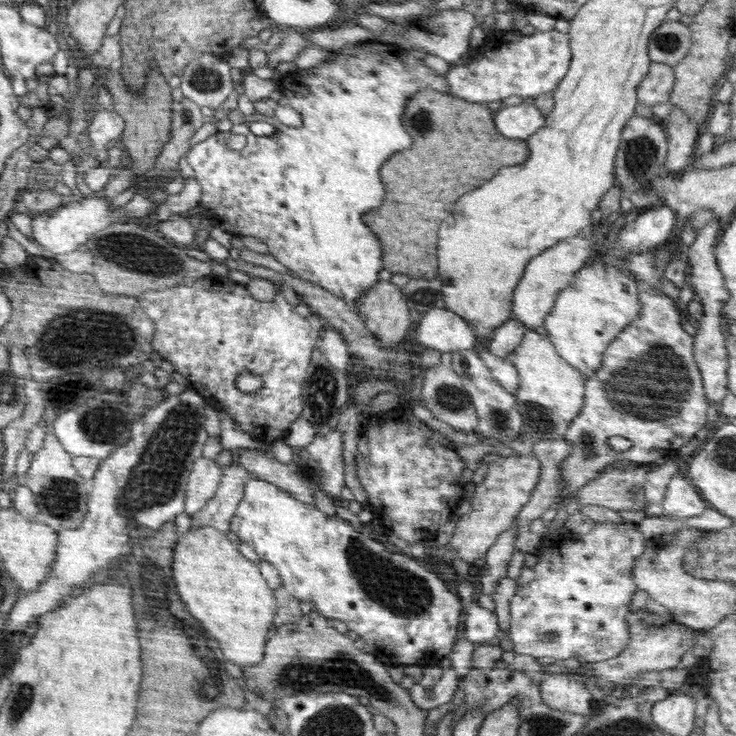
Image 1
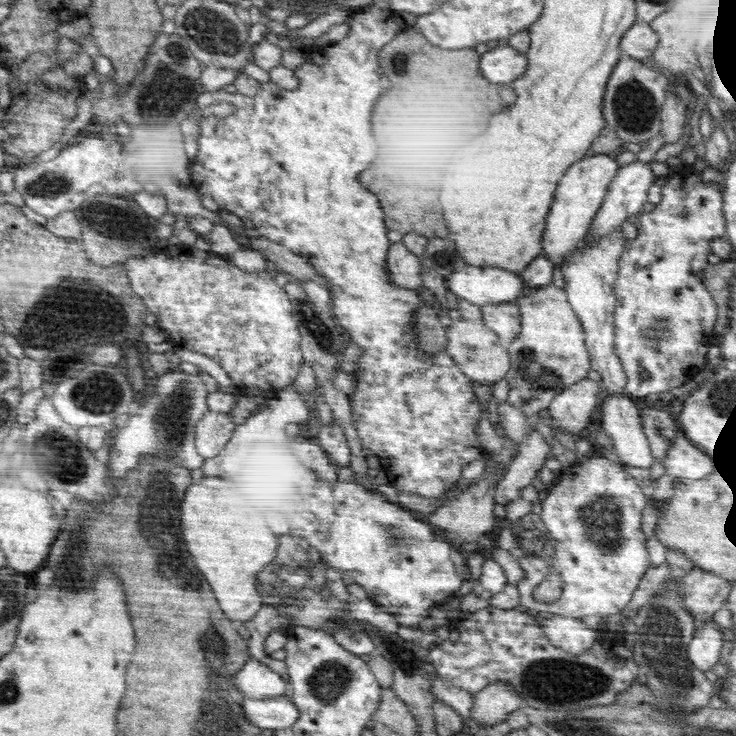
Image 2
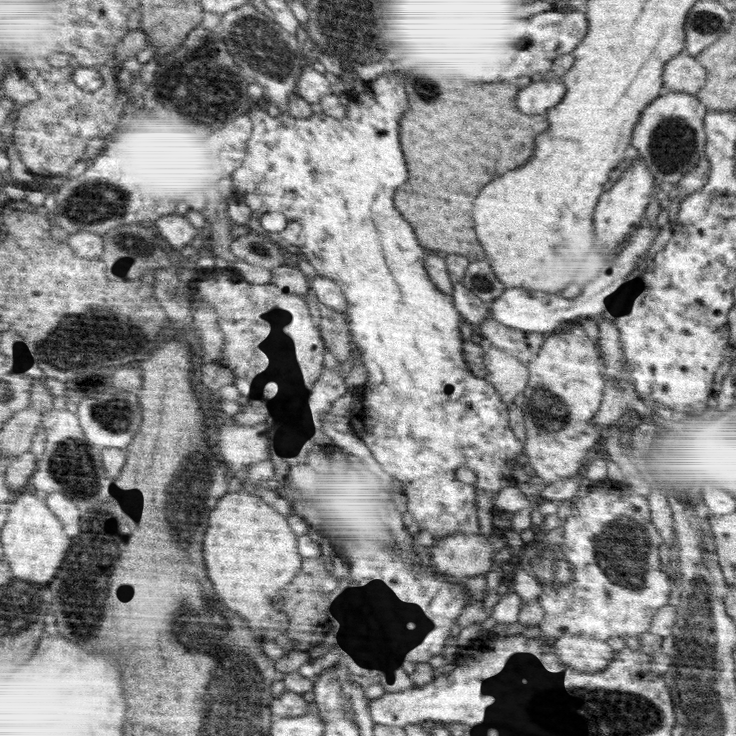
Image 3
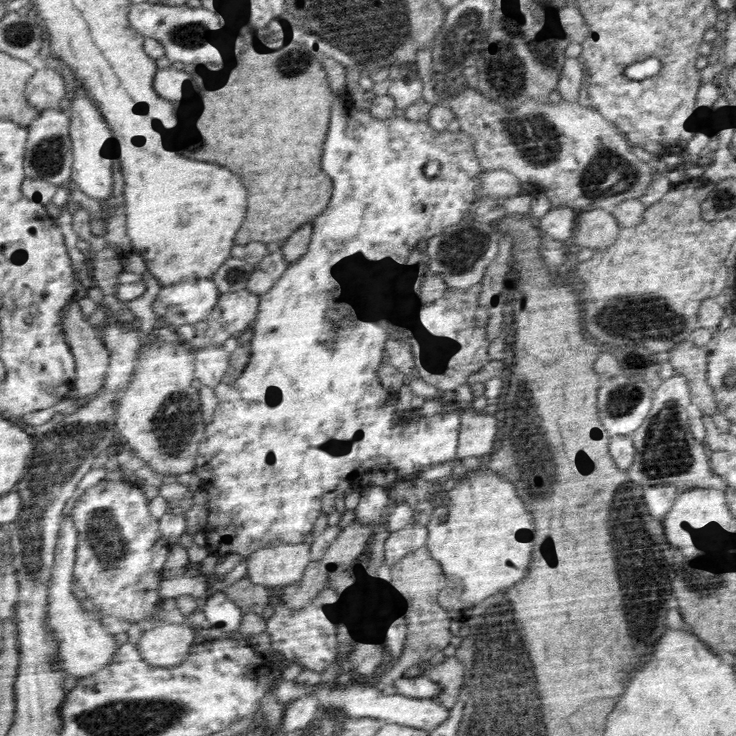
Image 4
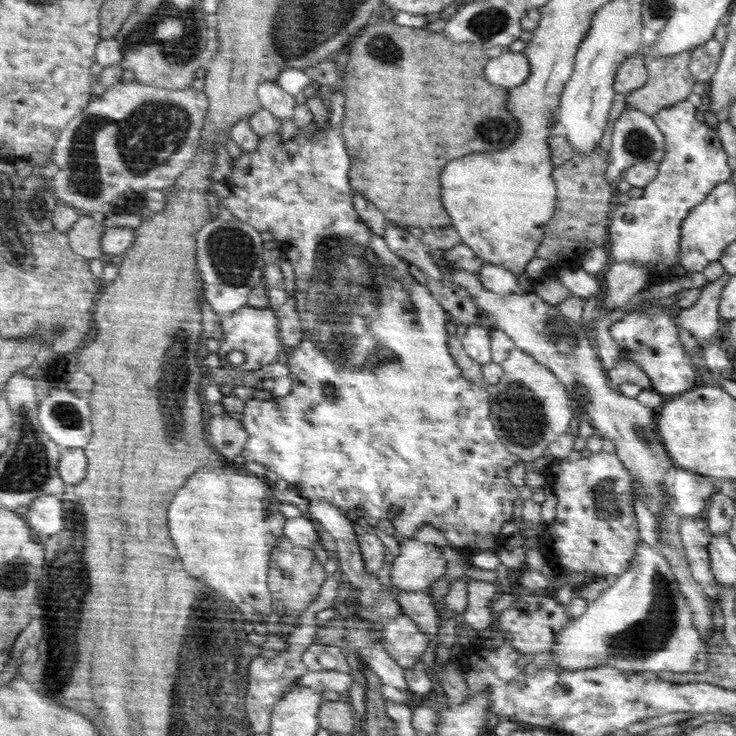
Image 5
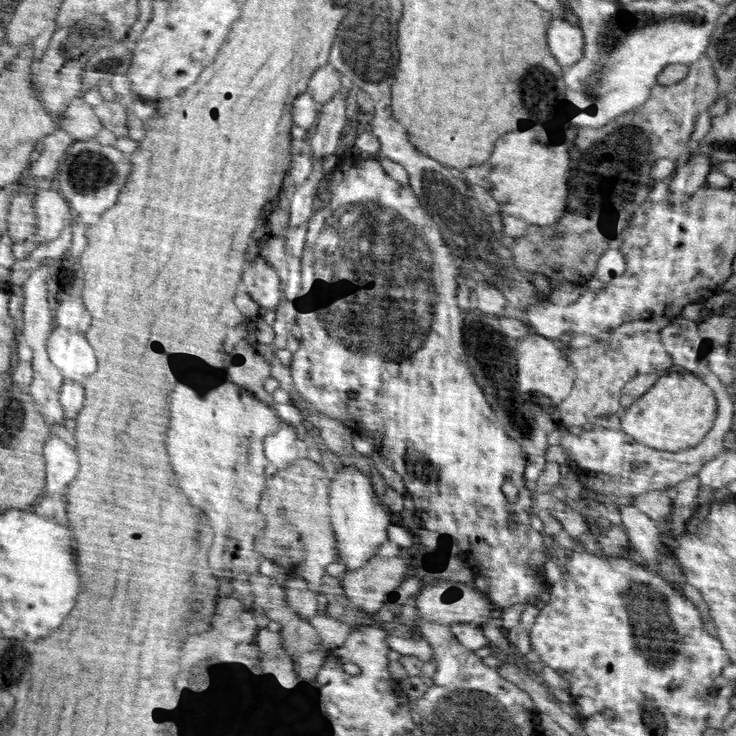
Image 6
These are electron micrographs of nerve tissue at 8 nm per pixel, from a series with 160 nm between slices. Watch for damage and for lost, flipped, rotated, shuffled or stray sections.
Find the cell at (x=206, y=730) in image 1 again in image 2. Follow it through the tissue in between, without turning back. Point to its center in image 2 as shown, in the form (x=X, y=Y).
(x=255, y=681)

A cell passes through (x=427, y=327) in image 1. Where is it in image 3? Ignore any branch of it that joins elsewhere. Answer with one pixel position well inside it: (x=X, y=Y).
(x=521, y=308)

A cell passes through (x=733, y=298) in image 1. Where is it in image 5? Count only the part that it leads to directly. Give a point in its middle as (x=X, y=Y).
(x=714, y=225)

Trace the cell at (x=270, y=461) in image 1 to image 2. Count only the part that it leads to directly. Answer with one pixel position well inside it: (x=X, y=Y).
(x=311, y=455)

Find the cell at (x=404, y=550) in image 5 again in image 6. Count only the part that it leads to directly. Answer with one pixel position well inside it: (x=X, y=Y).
(x=367, y=588)

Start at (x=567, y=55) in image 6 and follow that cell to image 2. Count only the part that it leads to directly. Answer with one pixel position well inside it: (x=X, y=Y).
(x=501, y=65)

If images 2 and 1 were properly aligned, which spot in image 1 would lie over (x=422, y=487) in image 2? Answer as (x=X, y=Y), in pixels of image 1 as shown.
(x=409, y=538)

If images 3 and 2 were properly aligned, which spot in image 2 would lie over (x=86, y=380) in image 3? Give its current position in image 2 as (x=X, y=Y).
(x=59, y=358)

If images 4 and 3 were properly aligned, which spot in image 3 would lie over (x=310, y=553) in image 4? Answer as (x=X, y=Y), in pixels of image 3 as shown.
(x=413, y=556)

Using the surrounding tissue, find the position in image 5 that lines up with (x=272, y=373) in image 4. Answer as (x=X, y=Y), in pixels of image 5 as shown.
(x=422, y=364)

